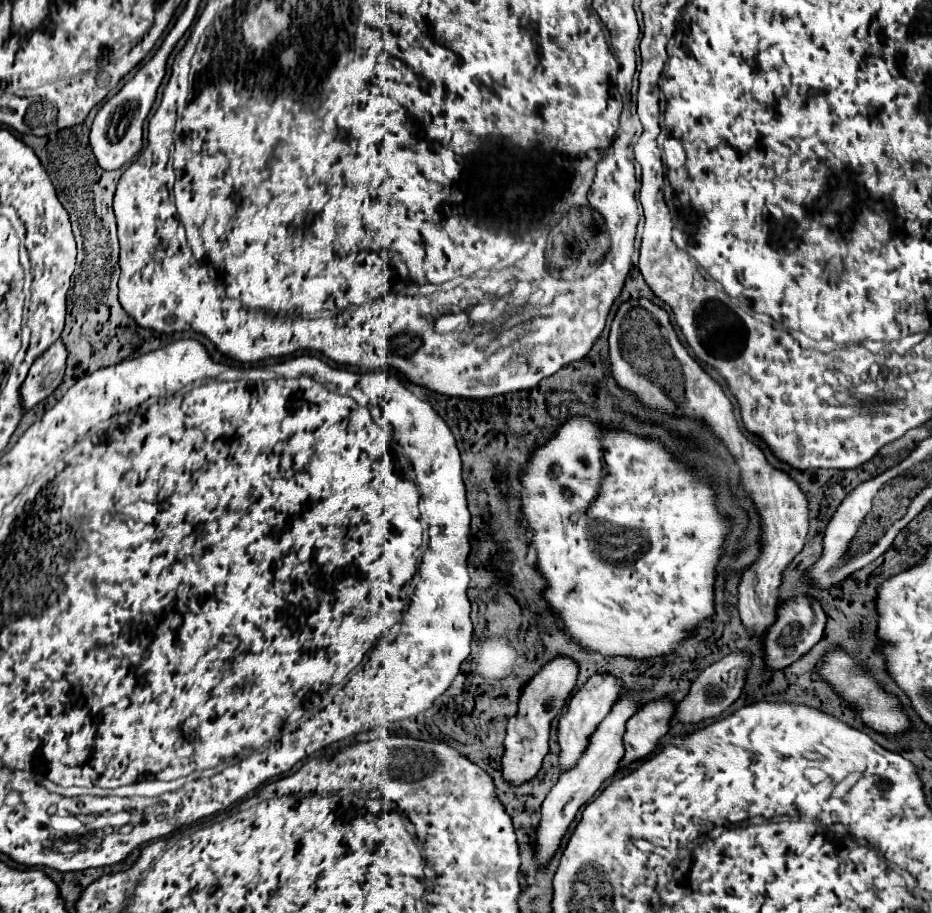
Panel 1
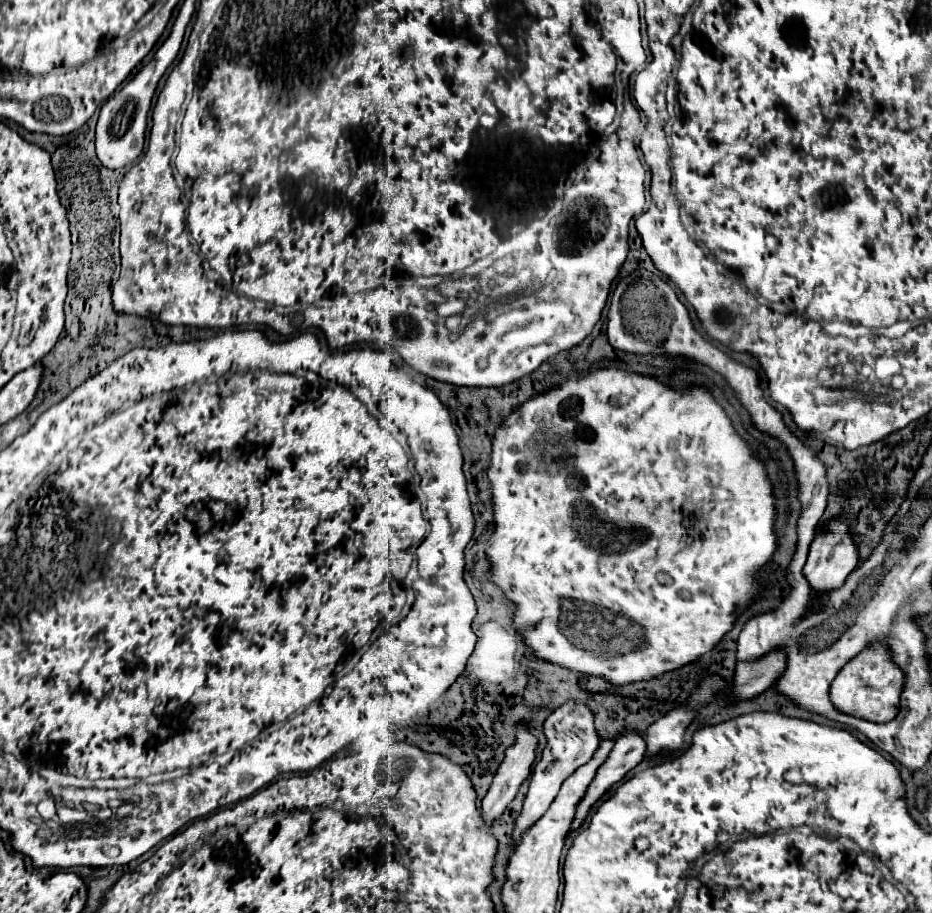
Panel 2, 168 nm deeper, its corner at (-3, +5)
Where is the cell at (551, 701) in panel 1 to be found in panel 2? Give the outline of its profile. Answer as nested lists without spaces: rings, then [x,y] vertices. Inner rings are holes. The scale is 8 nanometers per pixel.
[[[521,726],[517,732],[515,746],[507,748],[505,760],[499,766],[493,784],[481,802],[481,816],[485,824],[493,826],[493,822],[497,822],[497,818],[515,798],[521,782],[531,774],[531,766],[535,762],[535,748],[537,738],[527,730],[527,726]]]

